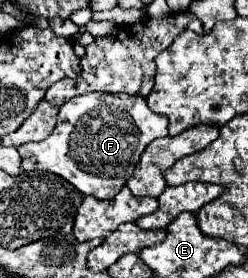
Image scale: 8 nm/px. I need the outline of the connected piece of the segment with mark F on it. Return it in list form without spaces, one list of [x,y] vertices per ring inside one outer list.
[[[87,93],[61,105],[57,125],[47,139],[39,143],[25,143],[19,147],[21,169],[49,171],[71,183],[81,195],[95,195],[95,199],[113,199],[125,187],[125,181],[133,175],[133,169],[145,147],[159,137],[167,137],[167,119],[155,115],[147,107],[147,101],[143,97]]]

